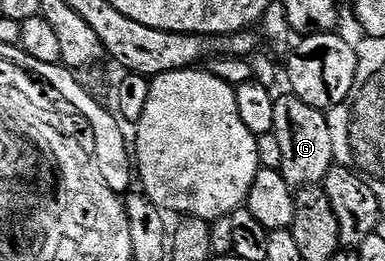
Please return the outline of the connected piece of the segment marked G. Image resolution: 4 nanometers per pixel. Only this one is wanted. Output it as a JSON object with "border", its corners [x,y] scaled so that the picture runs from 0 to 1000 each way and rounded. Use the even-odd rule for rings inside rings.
{"border":[[[764,356],[740,360],[722,364],[712,398],[709,510],[730,563],[727,659],[761,720],[831,709],[852,651],[870,628],[870,525],[855,502],[847,433],[836,418],[803,406]]]}

